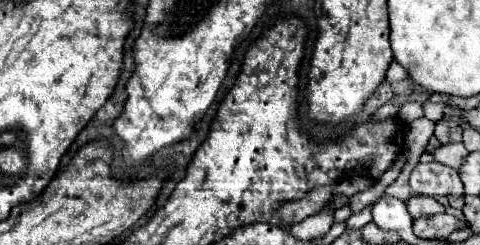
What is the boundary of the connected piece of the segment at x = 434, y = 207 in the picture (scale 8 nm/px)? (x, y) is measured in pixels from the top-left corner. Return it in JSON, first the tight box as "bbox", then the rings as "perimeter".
{"bbox":[406,196,444,218],"perimeter":[[[416,196],[416,198],[406,200],[406,208],[412,218],[422,218],[422,216],[432,216],[432,214],[444,212],[444,206],[428,196]]]}

